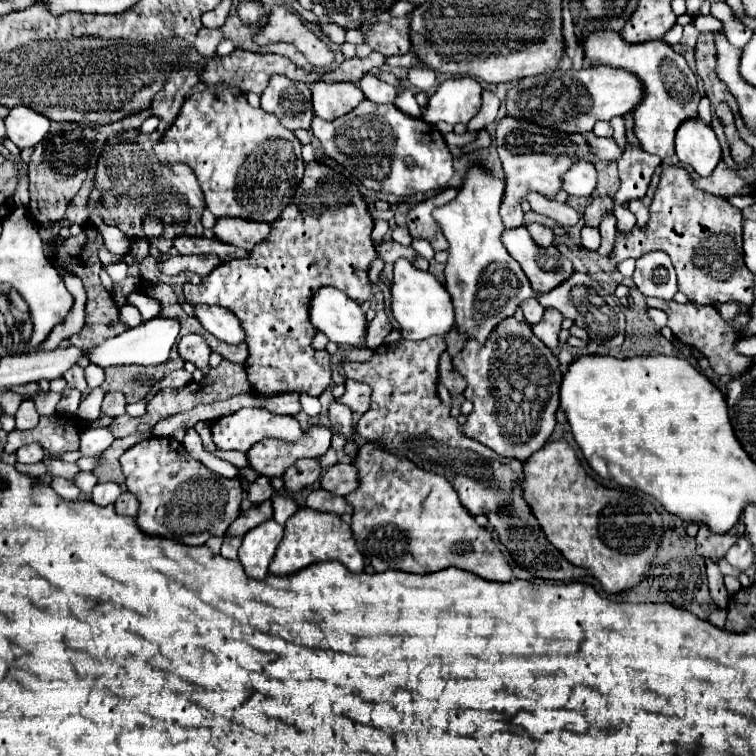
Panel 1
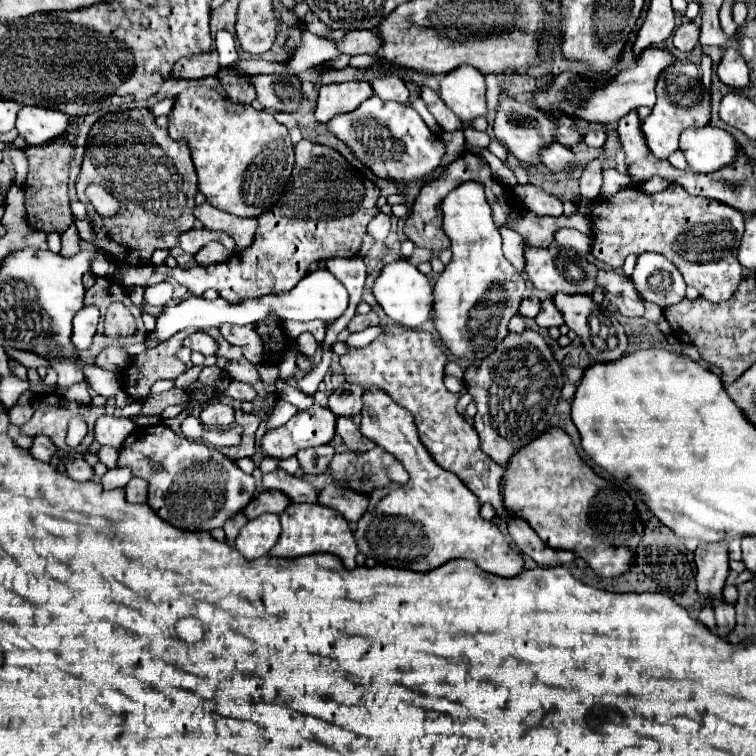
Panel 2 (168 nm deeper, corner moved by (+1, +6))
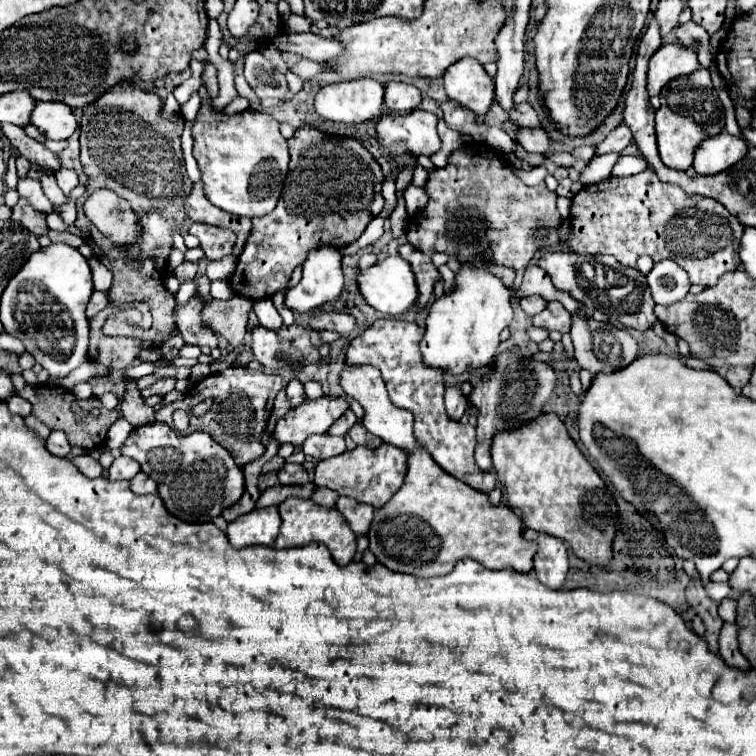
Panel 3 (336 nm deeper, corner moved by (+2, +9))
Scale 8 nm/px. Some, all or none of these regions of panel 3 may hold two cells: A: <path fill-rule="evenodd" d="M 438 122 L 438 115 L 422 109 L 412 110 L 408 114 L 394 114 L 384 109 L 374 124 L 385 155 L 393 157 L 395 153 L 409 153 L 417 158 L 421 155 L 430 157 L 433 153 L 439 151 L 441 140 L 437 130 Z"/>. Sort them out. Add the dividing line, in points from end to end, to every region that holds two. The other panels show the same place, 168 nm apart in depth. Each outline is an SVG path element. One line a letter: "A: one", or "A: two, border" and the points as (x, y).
A: one

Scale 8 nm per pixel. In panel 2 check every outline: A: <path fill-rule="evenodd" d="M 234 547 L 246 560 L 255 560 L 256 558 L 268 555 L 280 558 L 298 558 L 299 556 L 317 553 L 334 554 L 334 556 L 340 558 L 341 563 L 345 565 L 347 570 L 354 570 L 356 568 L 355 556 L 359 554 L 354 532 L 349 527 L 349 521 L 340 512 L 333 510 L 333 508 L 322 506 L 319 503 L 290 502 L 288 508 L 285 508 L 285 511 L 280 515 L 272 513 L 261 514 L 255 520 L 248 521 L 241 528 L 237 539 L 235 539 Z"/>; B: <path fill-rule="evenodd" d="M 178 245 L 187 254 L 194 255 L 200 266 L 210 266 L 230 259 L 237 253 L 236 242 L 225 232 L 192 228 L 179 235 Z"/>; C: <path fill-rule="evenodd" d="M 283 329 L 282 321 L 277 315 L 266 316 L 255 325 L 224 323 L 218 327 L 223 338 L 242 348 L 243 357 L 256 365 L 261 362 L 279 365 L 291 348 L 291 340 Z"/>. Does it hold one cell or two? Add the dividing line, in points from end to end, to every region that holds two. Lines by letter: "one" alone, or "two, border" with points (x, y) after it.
A: two, border (280, 515), (279, 524), (281, 531), (278, 539), (270, 548), (269, 554)
B: two, border (234, 253), (216, 240), (212, 240), (206, 243), (194, 255)
C: two, border (254, 325), (254, 330), (262, 341), (262, 361)

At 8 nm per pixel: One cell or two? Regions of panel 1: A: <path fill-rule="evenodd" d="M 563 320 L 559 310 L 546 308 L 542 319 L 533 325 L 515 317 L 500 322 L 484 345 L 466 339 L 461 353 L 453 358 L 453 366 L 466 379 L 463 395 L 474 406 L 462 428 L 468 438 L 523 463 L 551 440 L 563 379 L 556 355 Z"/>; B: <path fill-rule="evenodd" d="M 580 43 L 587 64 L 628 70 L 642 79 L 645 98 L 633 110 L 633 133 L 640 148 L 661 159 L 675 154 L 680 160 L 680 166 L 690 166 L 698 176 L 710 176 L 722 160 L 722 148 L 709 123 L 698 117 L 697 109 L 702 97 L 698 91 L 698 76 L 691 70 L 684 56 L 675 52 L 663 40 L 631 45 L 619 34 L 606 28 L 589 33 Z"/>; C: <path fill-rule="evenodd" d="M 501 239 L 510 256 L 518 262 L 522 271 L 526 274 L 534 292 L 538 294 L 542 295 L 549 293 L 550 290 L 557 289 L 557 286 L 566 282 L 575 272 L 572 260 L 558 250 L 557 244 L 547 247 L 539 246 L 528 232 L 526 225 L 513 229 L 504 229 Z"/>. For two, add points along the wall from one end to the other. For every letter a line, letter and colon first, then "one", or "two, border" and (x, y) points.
A: two, border (531, 325), (531, 330), (555, 352)
B: two, border (697, 117), (685, 120), (677, 128), (674, 136), (675, 153)
C: one

